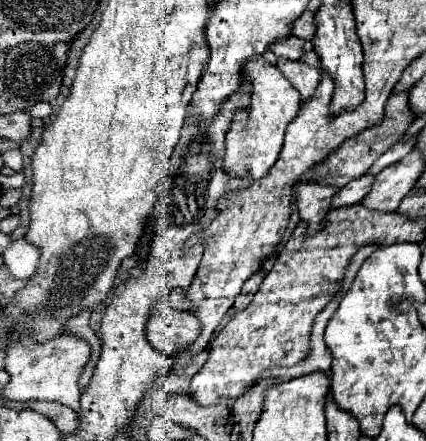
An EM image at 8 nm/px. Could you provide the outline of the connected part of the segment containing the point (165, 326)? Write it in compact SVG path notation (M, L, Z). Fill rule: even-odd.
M158 299L152 303L152 311L146 325L146 339L152 347L172 357L176 351L186 349L194 343L200 333L200 323L186 311L174 309L170 303Z

